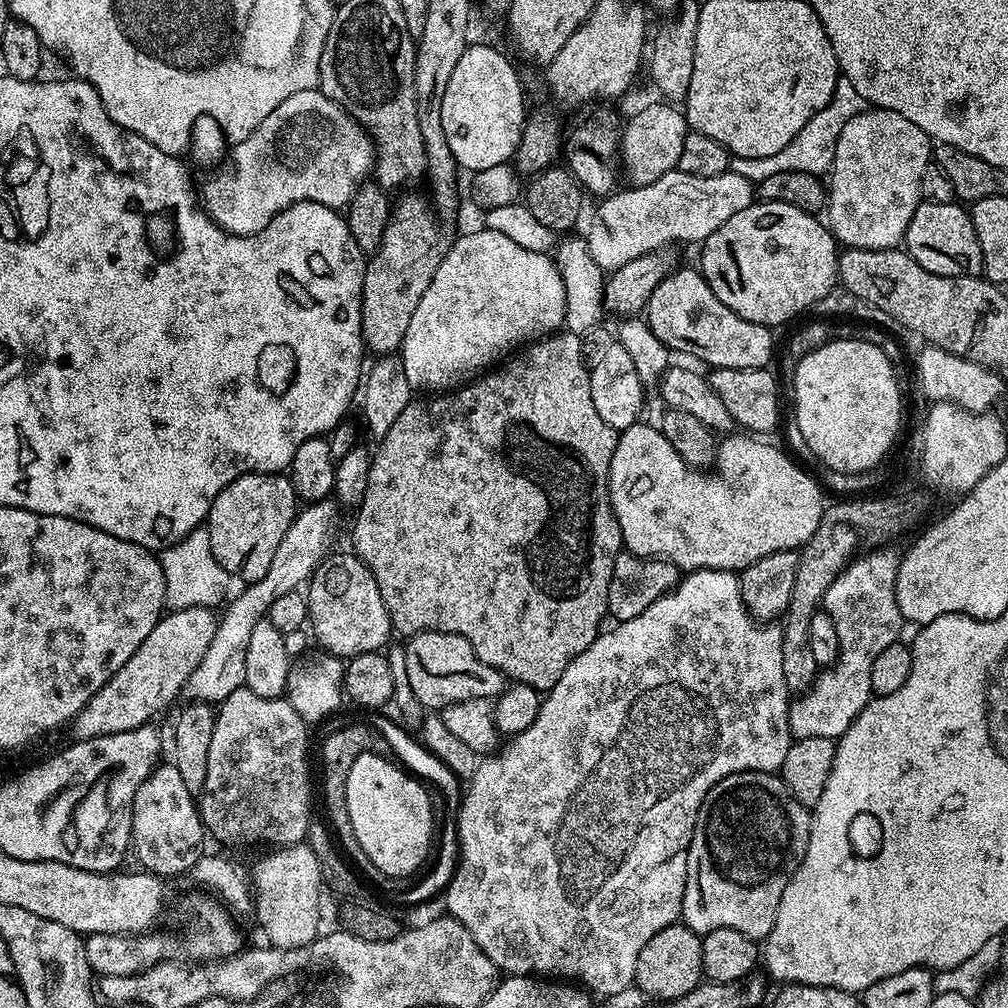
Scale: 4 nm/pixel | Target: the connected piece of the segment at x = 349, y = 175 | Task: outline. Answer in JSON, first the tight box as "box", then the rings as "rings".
{"box":[198,88,376,238],"rings":[[[311,88],[290,94],[278,110],[273,110],[264,119],[262,126],[252,131],[250,138],[232,144],[226,159],[215,169],[217,172],[204,185],[199,185],[198,200],[222,231],[246,238],[262,230],[279,212],[298,202],[309,200],[327,208],[343,209],[360,185],[373,175],[375,165],[376,145],[367,129],[344,106]]]}

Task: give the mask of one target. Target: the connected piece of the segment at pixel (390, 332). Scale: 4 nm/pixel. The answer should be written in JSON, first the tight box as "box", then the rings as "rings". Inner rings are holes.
{"box":[362,196,450,354],"rings":[[[408,196],[401,208],[393,207],[388,217],[388,225],[382,234],[382,242],[378,250],[371,253],[364,270],[362,286],[362,334],[369,353],[392,354],[404,342],[406,326],[410,326],[410,318],[414,318],[414,309],[422,302],[422,294],[426,294],[426,286],[434,279],[438,266],[442,266],[442,258],[448,253],[450,235],[444,229],[436,212],[428,208],[428,204],[420,196]]]}

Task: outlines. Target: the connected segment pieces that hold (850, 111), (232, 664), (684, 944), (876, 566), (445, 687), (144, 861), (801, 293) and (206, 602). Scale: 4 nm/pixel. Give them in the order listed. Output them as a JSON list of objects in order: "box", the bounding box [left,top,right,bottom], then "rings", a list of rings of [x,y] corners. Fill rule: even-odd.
[{"box":[730,75,866,182],"rings":[[[841,75],[834,86],[834,94],[798,134],[790,142],[790,146],[782,146],[778,154],[770,154],[768,158],[742,158],[741,156],[732,156],[730,168],[731,171],[742,174],[742,176],[753,182],[759,182],[770,178],[770,174],[782,174],[782,170],[798,170],[802,174],[814,174],[823,177],[831,173],[832,163],[834,162],[834,150],[838,146],[838,134],[842,134],[842,126],[850,122],[860,112],[865,111],[866,105],[862,94],[858,94],[858,89],[854,87],[854,82],[850,78]]]},{"box":[185,498,339,704],"rings":[[[330,498],[307,503],[297,511],[297,516],[286,530],[281,544],[274,550],[273,561],[265,577],[251,581],[221,613],[210,647],[202,662],[195,668],[185,684],[185,695],[199,703],[218,704],[234,690],[243,687],[246,676],[246,649],[250,644],[251,631],[257,621],[263,619],[270,605],[280,595],[299,589],[311,579],[329,551],[328,544],[338,524],[339,505]],[[328,548],[328,549],[327,549]]]},{"box":[633,922,703,1002],"rings":[[[677,922],[658,930],[658,934],[654,934],[654,938],[650,938],[646,946],[642,946],[633,983],[635,987],[642,989],[649,999],[658,998],[661,1002],[667,1002],[684,997],[702,982],[703,976],[701,933]]]},{"box":[830,546,906,737],"rings":[[[876,546],[865,552],[868,552],[865,556],[857,555],[848,561],[848,565],[841,570],[838,578],[834,578],[830,589],[830,608],[836,612],[834,626],[838,626],[840,639],[840,658],[832,668],[836,673],[836,733],[840,737],[852,725],[854,718],[858,718],[858,714],[874,695],[870,686],[870,666],[874,666],[874,658],[878,658],[878,654],[882,654],[886,646],[895,644],[901,639],[900,627],[905,627],[906,624],[896,597],[896,571],[900,565],[901,553],[895,552],[892,546]]]},{"box":[403,632,506,710],"rings":[[[417,632],[409,644],[403,645],[406,654],[406,678],[410,678],[410,690],[425,709],[439,710],[454,702],[466,702],[466,698],[492,700],[506,687],[506,678],[494,666],[486,666],[474,654],[465,636],[449,632]]]},{"box":[132,762,206,878],"rings":[[[164,762],[157,766],[148,776],[148,781],[138,786],[138,794],[134,798],[134,818],[132,819],[132,834],[134,837],[134,856],[140,859],[139,867],[153,876],[169,878],[191,873],[202,855],[206,829],[200,821],[200,809],[194,794],[186,790],[186,782],[182,782],[182,774],[178,774],[176,765]]]},{"box":[699,202,838,330],"rings":[[[753,202],[726,219],[722,226],[705,238],[700,249],[699,271],[704,273],[704,281],[710,290],[714,290],[718,302],[746,318],[746,322],[764,324],[773,330],[779,329],[779,324],[794,319],[799,312],[807,313],[838,284],[836,237],[823,219],[806,210],[798,210],[798,206],[786,206],[786,202]]]},{"box":[159,527,230,609],"rings":[[[207,527],[194,529],[186,538],[172,544],[159,553],[162,574],[166,578],[165,605],[169,609],[177,608],[211,608],[216,604],[223,605],[228,592],[230,577],[228,571],[214,558],[214,550],[210,550],[210,534]]]}]

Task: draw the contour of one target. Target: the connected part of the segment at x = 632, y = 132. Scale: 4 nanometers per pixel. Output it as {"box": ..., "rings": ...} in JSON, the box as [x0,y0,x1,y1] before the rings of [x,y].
{"box":[621,100,690,186],"rings":[[[657,100],[642,107],[621,131],[621,165],[632,186],[642,186],[678,167],[685,139],[690,131],[683,111],[673,103]]]}

